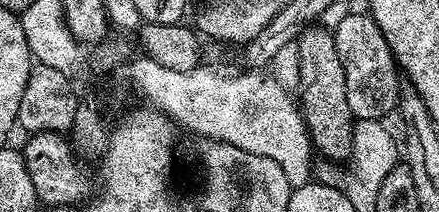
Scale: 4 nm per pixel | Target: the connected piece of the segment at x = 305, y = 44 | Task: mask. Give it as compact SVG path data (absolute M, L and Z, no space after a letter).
M304 28L296 42L300 59L296 97L300 102L302 117L306 120L306 129L310 132L310 140L317 152L321 156L323 153L330 161L342 161L345 157L347 160L354 152L356 118L348 107L348 87L344 87L344 67L336 51L333 32L329 28L314 28Z

